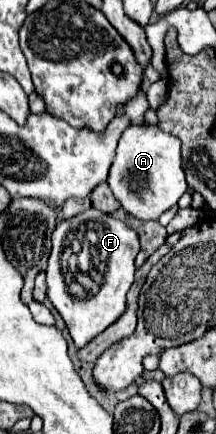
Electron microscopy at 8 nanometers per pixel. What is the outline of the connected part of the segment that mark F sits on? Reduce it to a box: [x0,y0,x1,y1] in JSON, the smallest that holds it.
[47,209,139,349]

